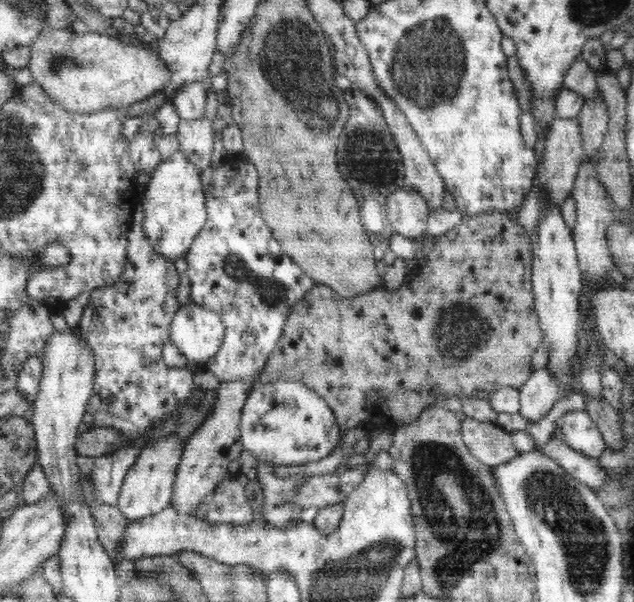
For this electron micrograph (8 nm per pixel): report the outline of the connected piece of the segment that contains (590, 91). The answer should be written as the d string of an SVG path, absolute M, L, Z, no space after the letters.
M574 60L574 64L565 75L564 89L574 91L580 94L584 99L598 99L602 101L603 97L597 84L598 72L590 68L586 61Z

